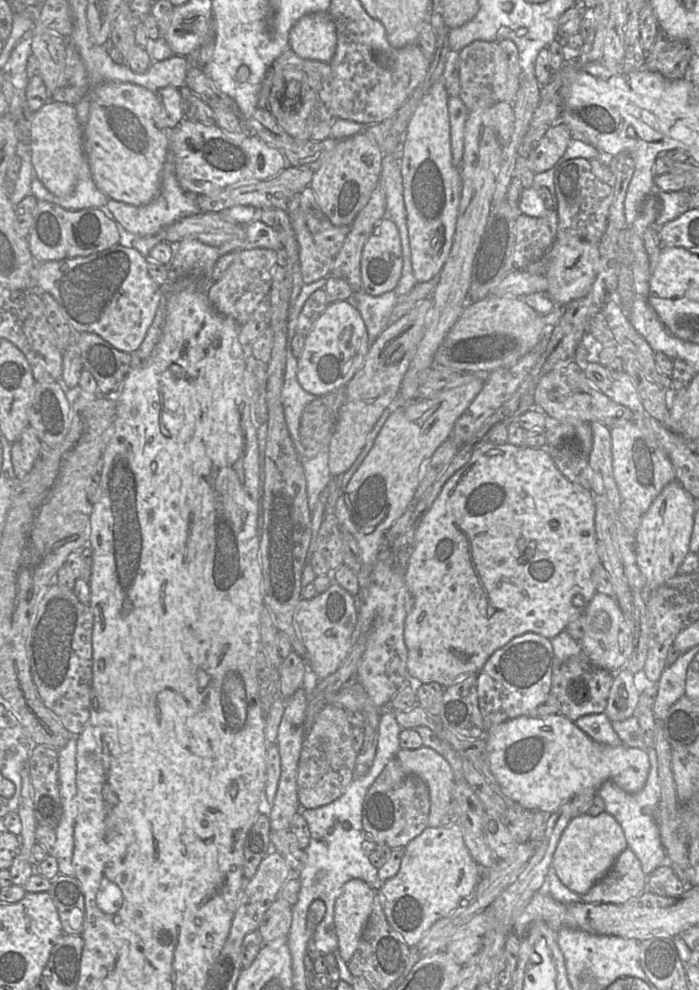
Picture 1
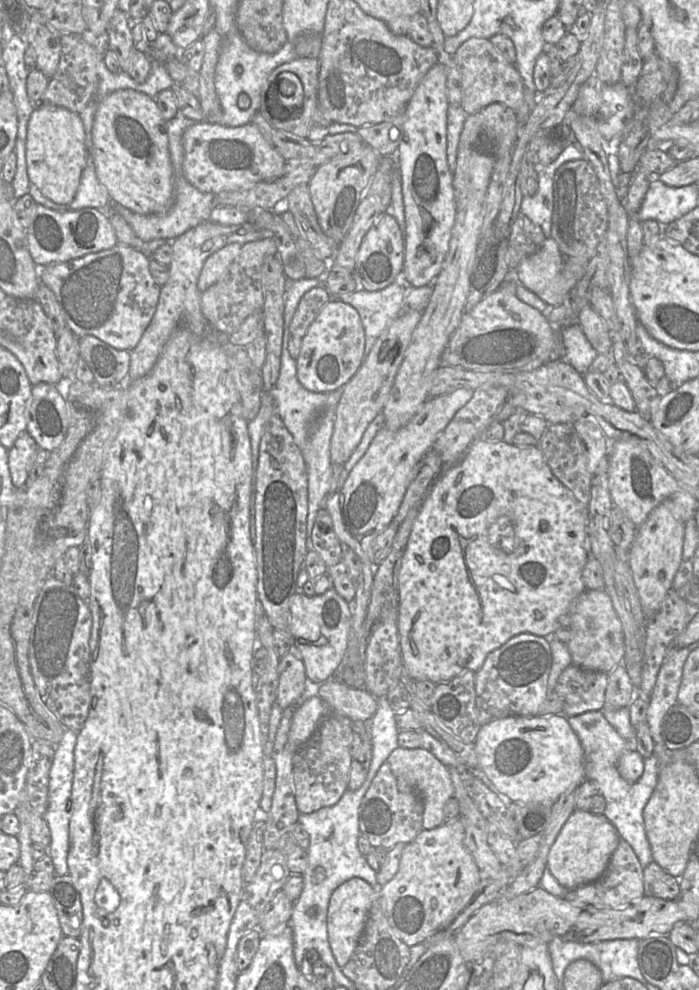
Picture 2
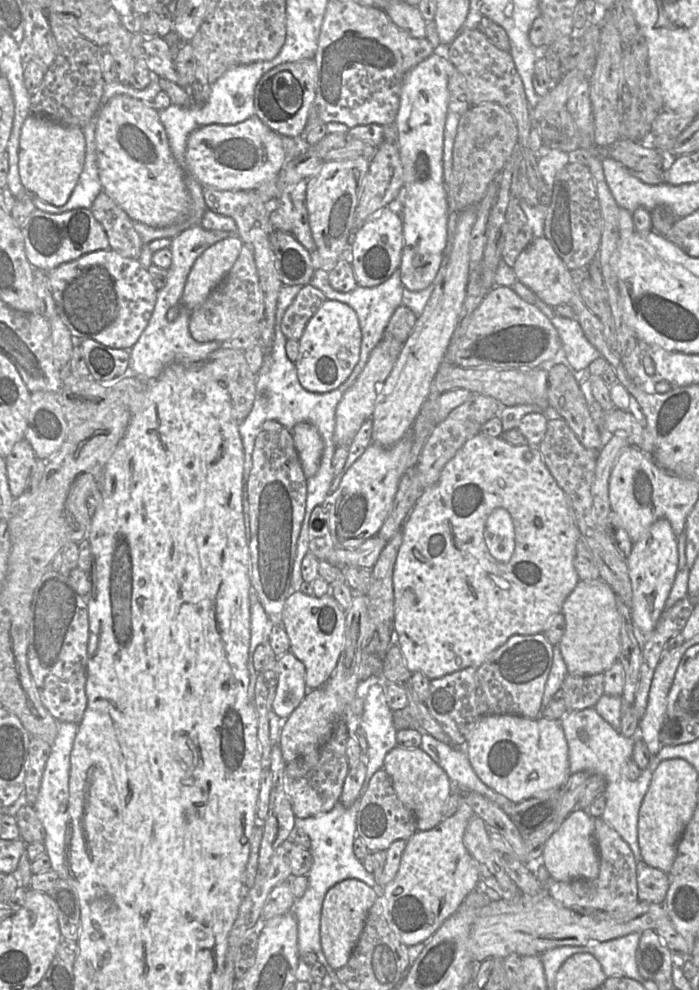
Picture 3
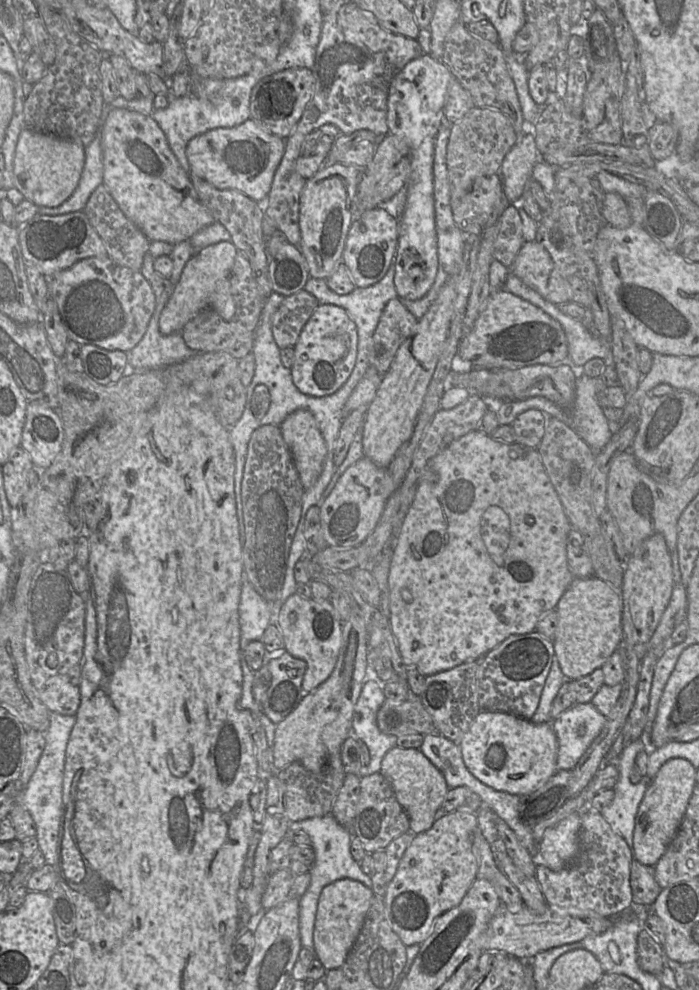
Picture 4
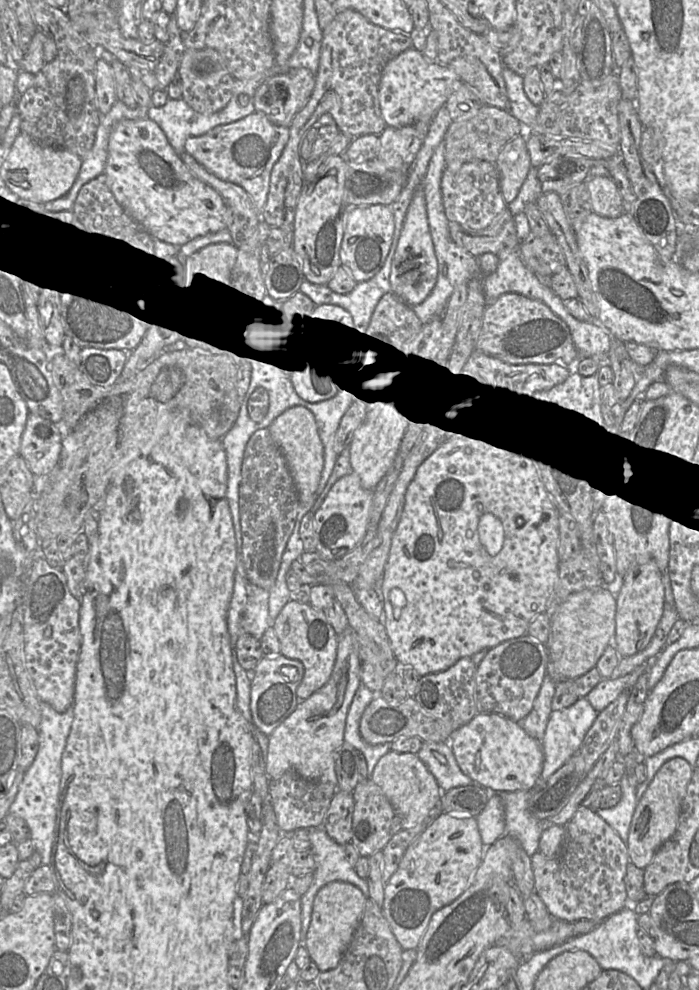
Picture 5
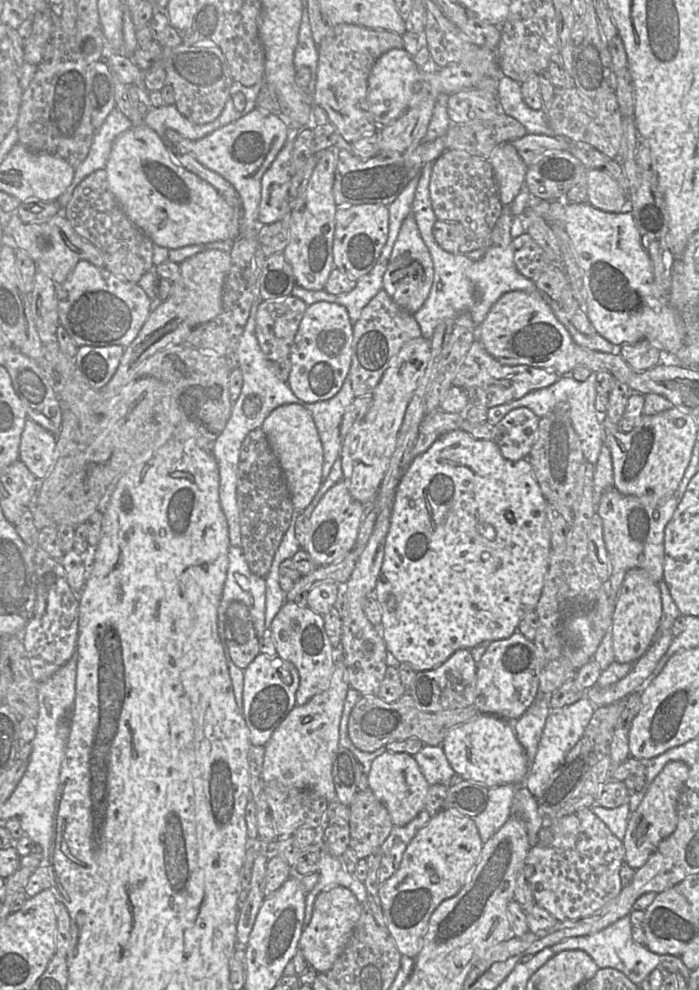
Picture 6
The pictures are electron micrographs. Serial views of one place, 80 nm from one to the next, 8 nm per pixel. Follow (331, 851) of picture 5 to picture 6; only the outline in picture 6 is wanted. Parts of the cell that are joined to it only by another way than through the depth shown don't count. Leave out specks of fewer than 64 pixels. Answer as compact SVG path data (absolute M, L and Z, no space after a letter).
M322 849L320 860L319 880L314 888L306 894L303 926L306 927L312 918L313 906L317 896L324 890L342 886L350 890L362 904L368 902L365 884L353 874L348 873L339 858L332 856L326 849Z

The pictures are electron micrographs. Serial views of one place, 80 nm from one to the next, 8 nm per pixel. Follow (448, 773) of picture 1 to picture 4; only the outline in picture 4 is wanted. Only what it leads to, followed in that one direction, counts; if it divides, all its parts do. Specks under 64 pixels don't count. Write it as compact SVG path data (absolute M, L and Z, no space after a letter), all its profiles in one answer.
M394 747L383 757L380 774L390 783L397 801L410 820L410 831L420 834L429 830L435 822L435 814L441 808L450 789L443 774L419 749Z

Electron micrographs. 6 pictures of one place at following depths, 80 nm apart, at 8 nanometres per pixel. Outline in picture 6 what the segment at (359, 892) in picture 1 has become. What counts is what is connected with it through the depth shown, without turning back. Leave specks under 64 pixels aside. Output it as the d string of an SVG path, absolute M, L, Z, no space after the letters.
M342 886L324 890L317 896L311 921L304 927L299 939L299 950L318 973L330 970L343 952L360 917L361 908L356 896Z

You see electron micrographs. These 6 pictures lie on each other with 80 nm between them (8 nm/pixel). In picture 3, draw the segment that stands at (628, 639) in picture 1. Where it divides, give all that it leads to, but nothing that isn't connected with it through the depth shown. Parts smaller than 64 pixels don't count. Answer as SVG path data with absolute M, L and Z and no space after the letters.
M603 580L578 581L565 599L561 613L565 618L565 631L558 643L569 674L590 676L607 671L619 658L621 649L621 623L617 595Z

